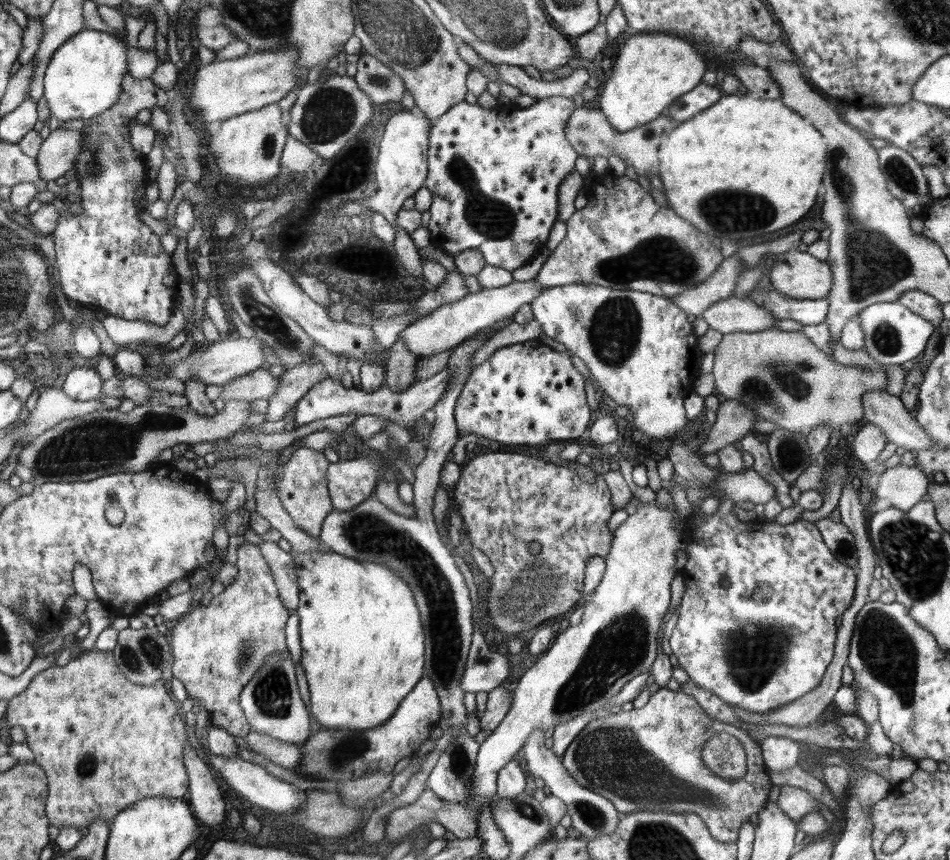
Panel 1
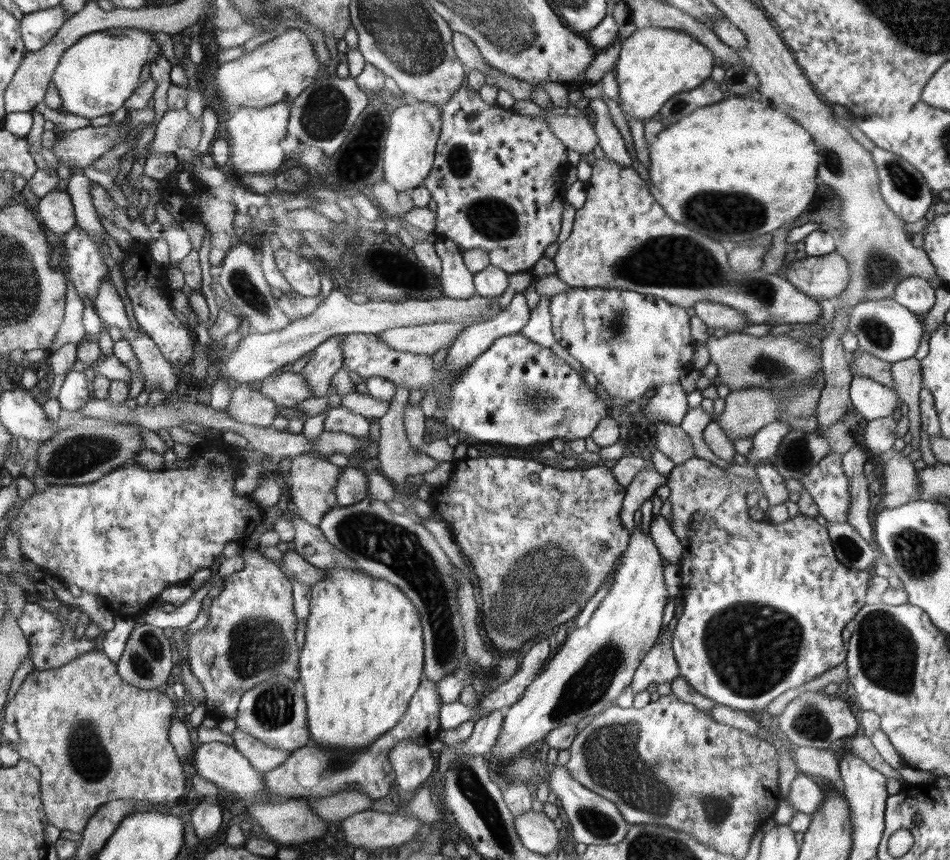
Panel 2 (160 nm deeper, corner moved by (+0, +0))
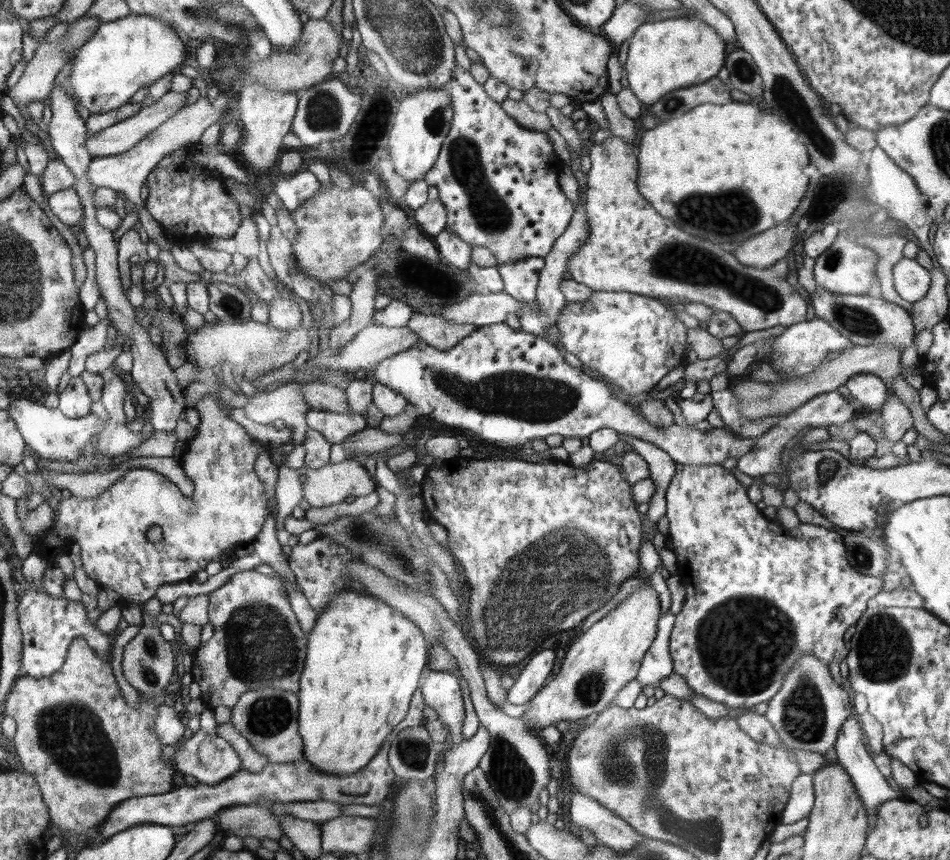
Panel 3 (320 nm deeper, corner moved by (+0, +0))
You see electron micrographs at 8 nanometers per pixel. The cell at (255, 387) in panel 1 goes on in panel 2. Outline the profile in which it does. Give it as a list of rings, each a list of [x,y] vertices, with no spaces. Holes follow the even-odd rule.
[[[282,371],[280,375],[272,373],[262,382],[262,387],[258,391],[271,398],[278,406],[287,409],[313,396],[313,390],[300,373],[292,371]]]

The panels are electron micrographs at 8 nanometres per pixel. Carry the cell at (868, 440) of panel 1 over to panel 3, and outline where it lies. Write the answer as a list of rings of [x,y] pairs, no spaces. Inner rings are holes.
[[[889,392],[886,402],[878,416],[883,418],[883,435],[887,445],[901,440],[907,430],[913,426],[913,418],[906,404],[896,393]]]

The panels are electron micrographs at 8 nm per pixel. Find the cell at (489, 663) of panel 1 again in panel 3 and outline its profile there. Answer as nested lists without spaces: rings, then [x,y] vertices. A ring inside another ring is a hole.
[[[427,671],[423,676],[422,693],[424,702],[438,713],[438,719],[449,730],[450,742],[463,742],[459,733],[464,722],[464,703],[459,680],[448,672]]]

